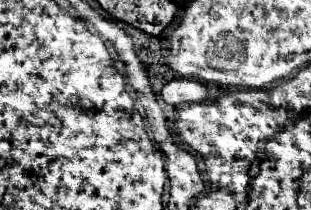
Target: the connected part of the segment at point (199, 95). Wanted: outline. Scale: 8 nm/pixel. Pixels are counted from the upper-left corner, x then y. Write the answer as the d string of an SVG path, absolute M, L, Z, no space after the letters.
M174 79L162 87L160 95L168 105L202 103L208 99L208 89L192 79Z

